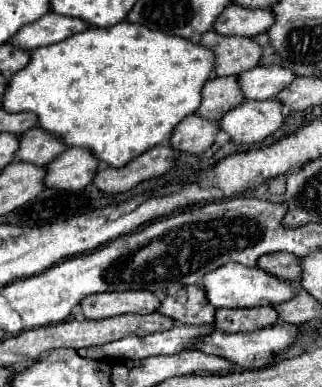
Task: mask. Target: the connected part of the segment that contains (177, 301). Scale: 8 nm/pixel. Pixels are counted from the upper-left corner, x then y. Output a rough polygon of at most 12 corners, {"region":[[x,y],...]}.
{"region":[[184,286],[158,308],[174,322],[212,324],[216,308],[200,286]]}

